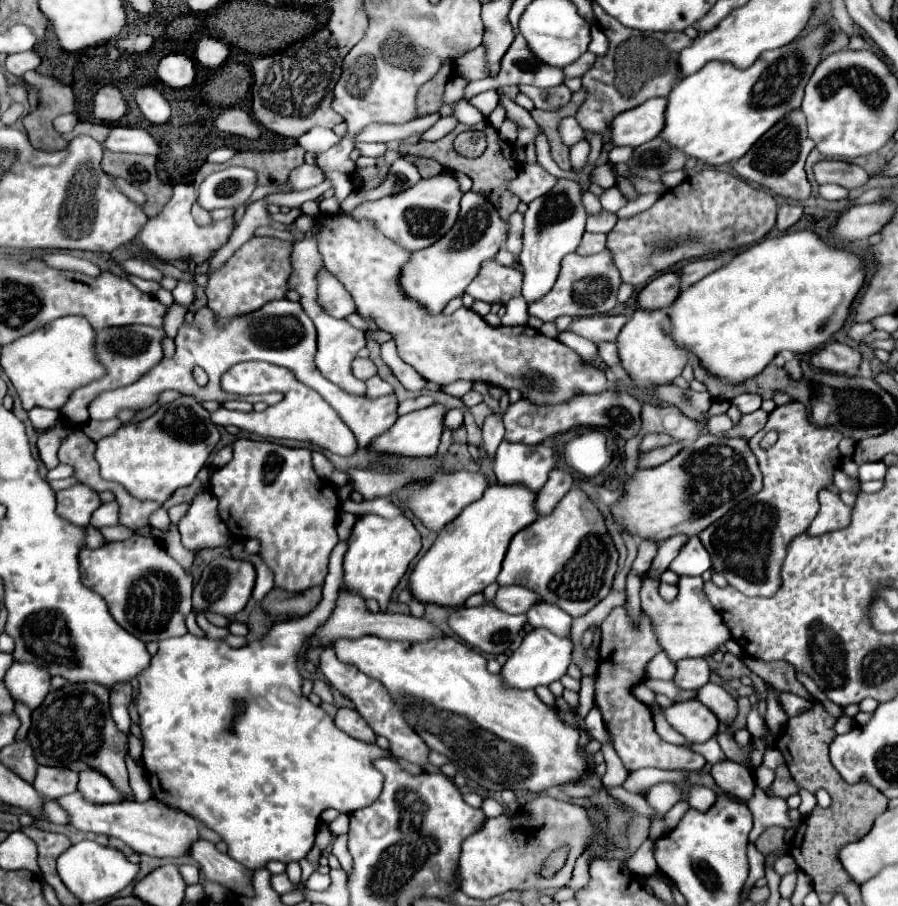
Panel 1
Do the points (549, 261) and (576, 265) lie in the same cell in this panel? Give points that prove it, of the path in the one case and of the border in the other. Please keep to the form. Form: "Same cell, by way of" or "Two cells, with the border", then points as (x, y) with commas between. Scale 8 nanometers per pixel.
Two cells, with the border (528, 305), (545, 297), (545, 294), (553, 288), (557, 281), (563, 258), (567, 254), (576, 253)

